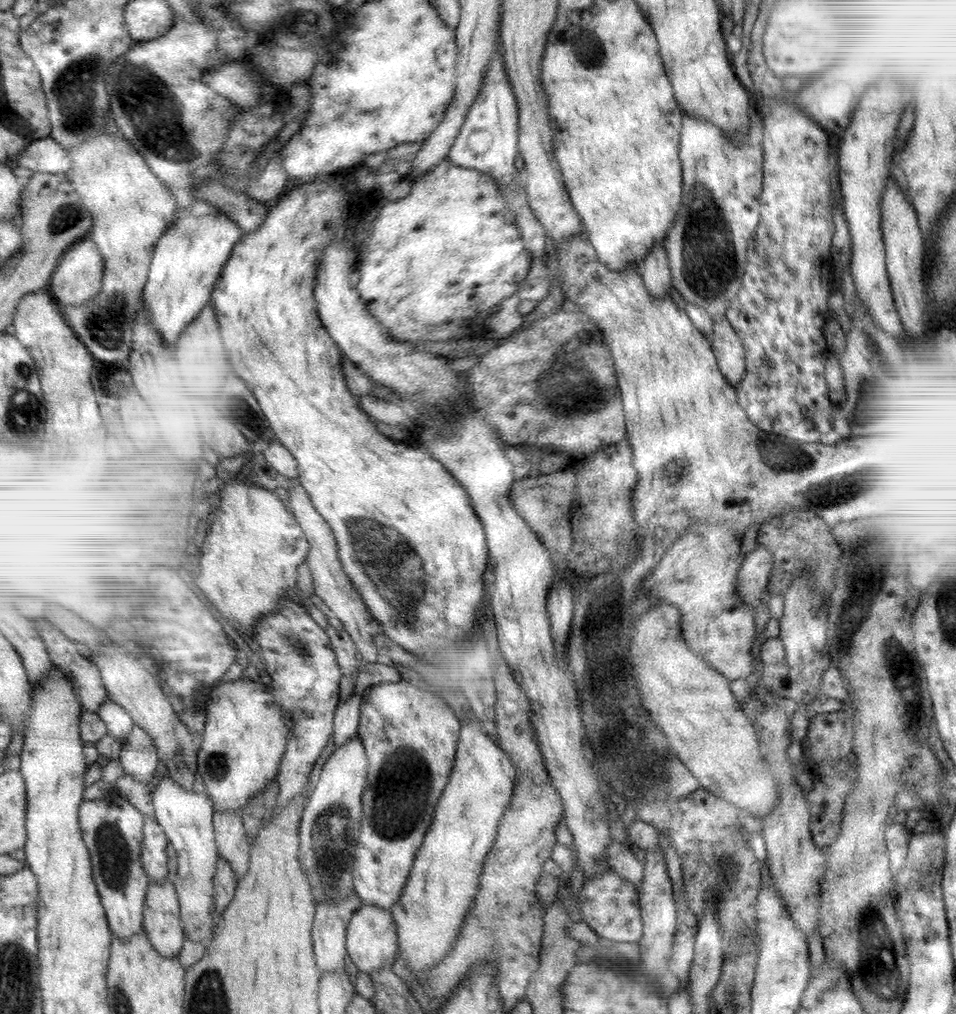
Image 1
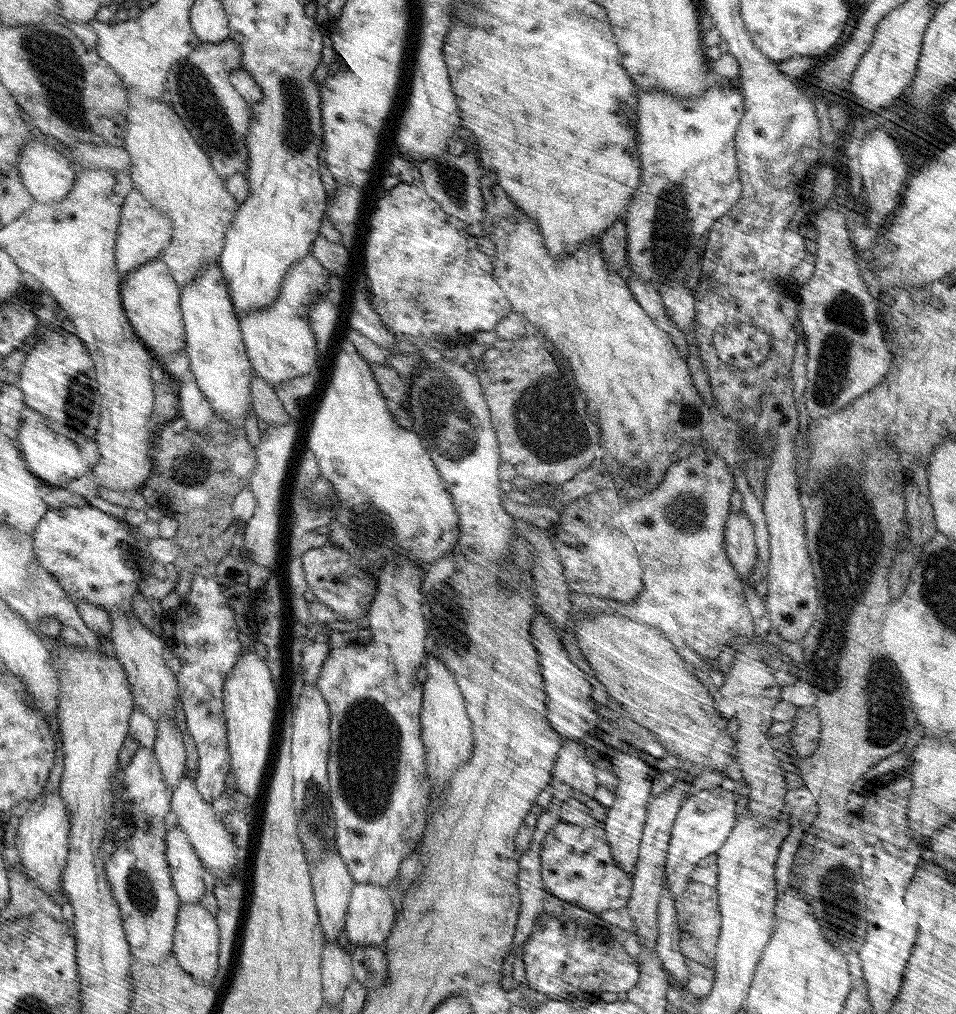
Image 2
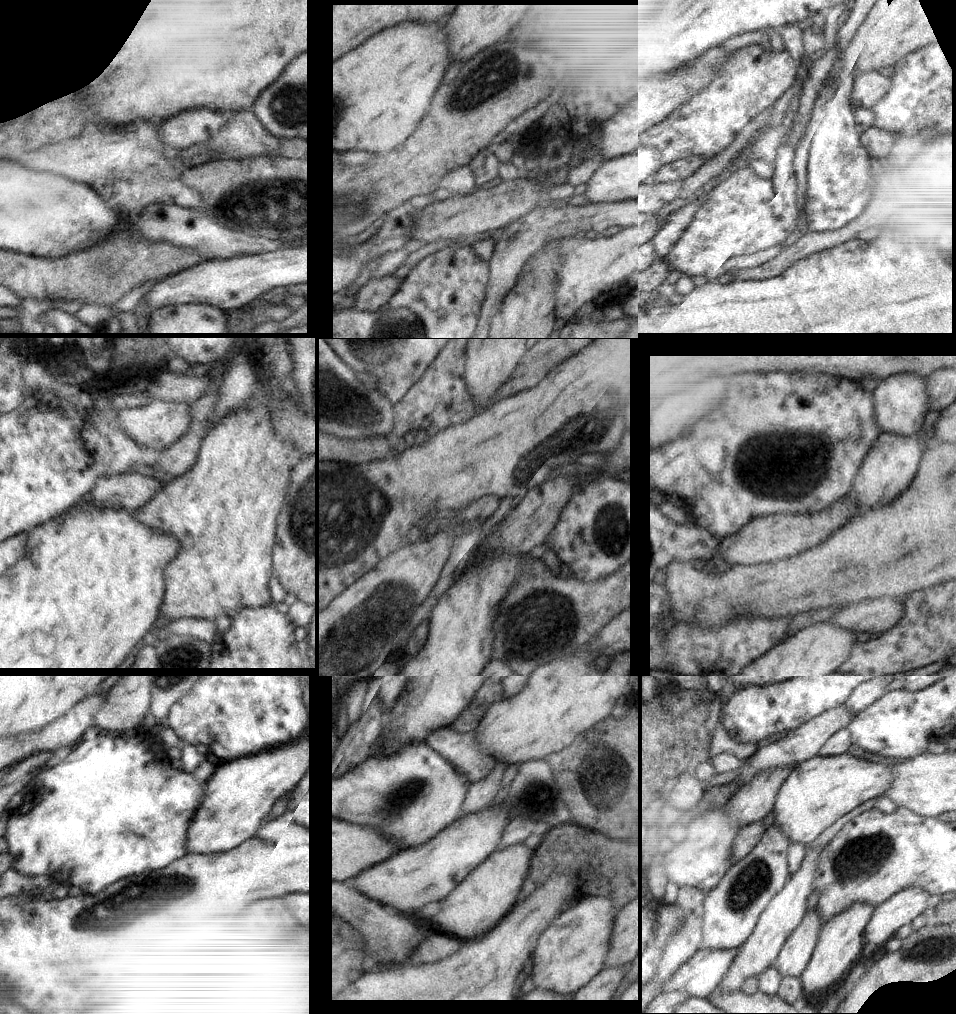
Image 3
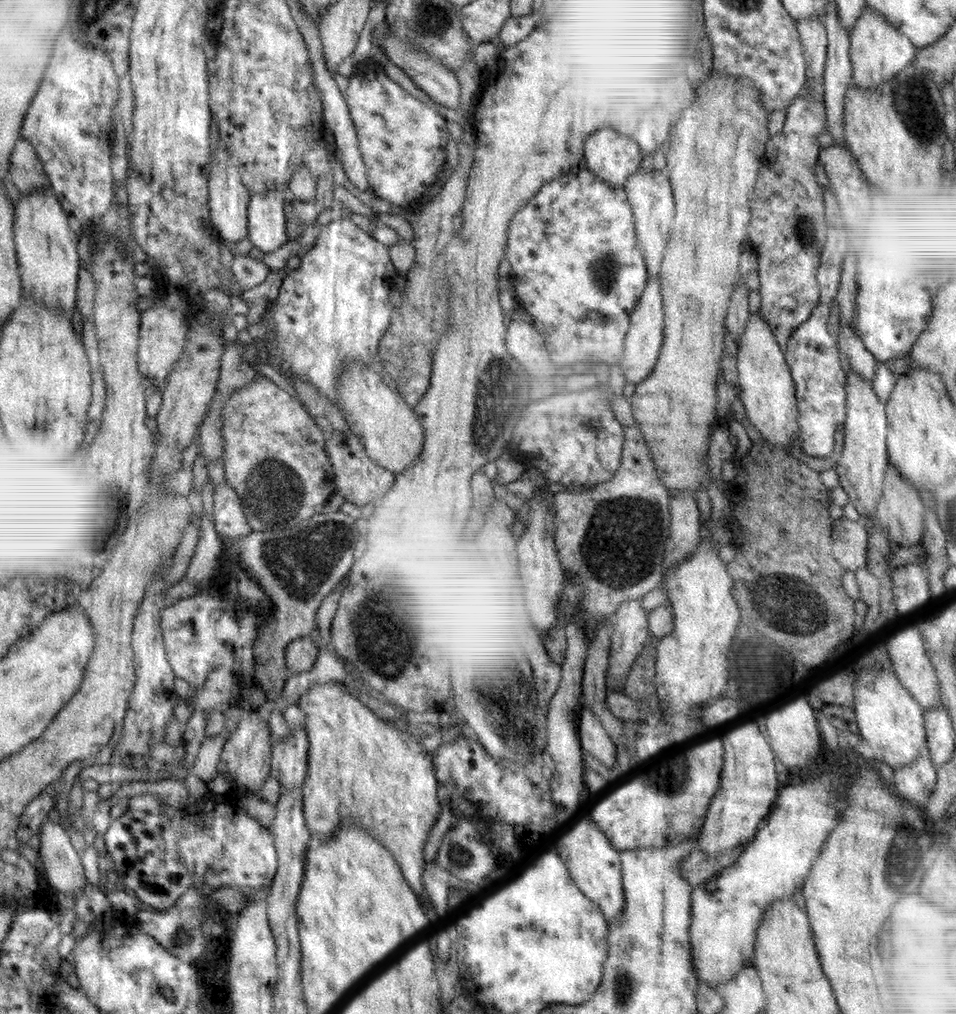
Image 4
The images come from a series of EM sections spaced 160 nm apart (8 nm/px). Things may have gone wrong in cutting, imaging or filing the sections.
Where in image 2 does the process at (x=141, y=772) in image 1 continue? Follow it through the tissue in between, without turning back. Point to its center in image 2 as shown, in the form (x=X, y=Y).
(x=168, y=750)

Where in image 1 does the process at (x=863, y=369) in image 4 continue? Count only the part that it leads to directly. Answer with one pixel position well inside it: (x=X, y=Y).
(x=186, y=817)

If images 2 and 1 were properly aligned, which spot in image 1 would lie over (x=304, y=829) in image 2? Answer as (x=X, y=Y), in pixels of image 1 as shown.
(x=315, y=829)

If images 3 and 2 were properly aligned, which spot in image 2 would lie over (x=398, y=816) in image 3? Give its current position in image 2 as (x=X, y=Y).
(x=273, y=298)

